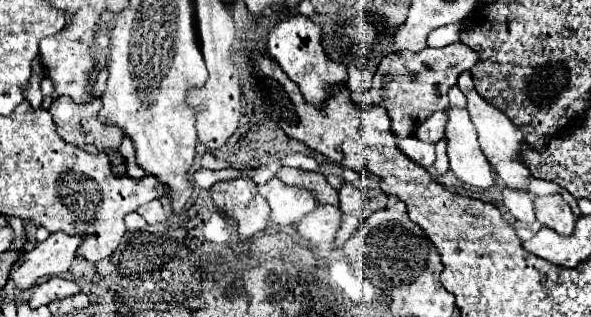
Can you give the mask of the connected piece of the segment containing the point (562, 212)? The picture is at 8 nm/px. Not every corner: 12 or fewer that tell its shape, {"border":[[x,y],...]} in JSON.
{"border":[[561,195],[537,197],[537,221],[573,235],[575,215]]}

